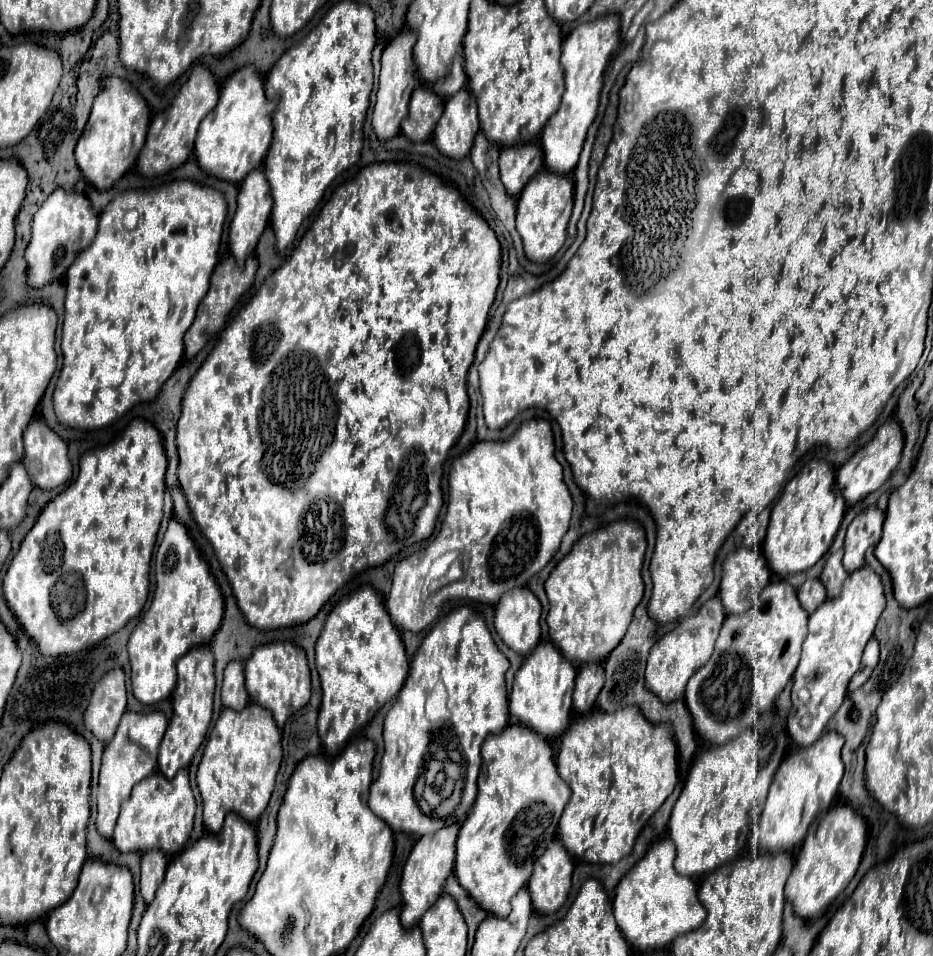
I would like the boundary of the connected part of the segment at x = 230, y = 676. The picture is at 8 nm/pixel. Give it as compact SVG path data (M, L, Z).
M234 660L224 670L222 704L234 710L240 710L248 704L248 692L244 688L244 664L240 660Z

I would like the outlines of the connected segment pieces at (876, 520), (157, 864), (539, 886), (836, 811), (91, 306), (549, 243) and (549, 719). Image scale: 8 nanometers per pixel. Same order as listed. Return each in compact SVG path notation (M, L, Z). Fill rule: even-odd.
M878 506L862 510L848 526L846 532L846 552L844 552L844 568L848 572L858 570L864 564L864 552L870 546L876 546L882 536L884 514Z
M144 852L142 854L142 878L140 878L140 894L144 896L144 902L150 904L156 888L164 880L164 872L168 866L168 856L162 852Z
M552 842L544 856L536 860L536 868L526 888L538 914L552 914L566 902L572 870L572 858L560 842Z
M848 804L832 806L824 816L816 818L816 824L804 838L804 848L796 860L792 876L786 882L786 896L794 904L794 910L804 920L820 918L826 908L838 898L838 894L854 878L862 852L866 846L866 822Z
M176 180L176 182L152 188L152 190L128 190L120 198L116 198L114 202L108 204L108 208L100 216L96 240L84 252L80 252L80 256L76 256L72 268L68 268L68 272L66 272L66 282L68 282L66 284L66 318L64 318L64 326L62 326L64 362L62 362L62 372L60 372L56 390L54 390L54 410L56 410L60 424L78 428L78 430L96 430L96 428L102 428L102 426L110 424L112 420L120 418L134 404L156 398L162 384L170 378L170 374L174 372L174 368L180 364L180 360L184 356L184 334L194 320L200 300L208 292L208 280L212 276L214 266L218 264L218 250L220 250L222 228L226 222L226 212L228 212L228 204L226 204L224 194L216 188L200 186L194 180ZM130 210L138 212L138 224L134 230L126 230L126 226L122 224L122 216Z
M542 170L526 184L516 206L516 230L524 242L524 254L528 260L546 262L564 246L572 204L574 182L568 176L556 176L556 172Z
M540 642L516 672L510 694L510 716L536 730L540 736L558 738L570 724L574 678L576 668L564 658L560 648L556 648L552 642Z

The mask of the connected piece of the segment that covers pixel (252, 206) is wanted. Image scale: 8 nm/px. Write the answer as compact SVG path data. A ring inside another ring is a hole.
M260 168L252 170L238 194L238 208L234 220L230 224L230 252L244 264L244 260L254 252L260 234L264 232L272 214L272 196L268 196L268 180L264 180L264 172Z

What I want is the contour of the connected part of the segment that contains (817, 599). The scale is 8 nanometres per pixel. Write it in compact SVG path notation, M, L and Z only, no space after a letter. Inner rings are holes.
M806 580L798 588L798 600L800 600L802 608L808 614L812 614L826 600L826 592L824 592L824 586L820 584L820 580Z

